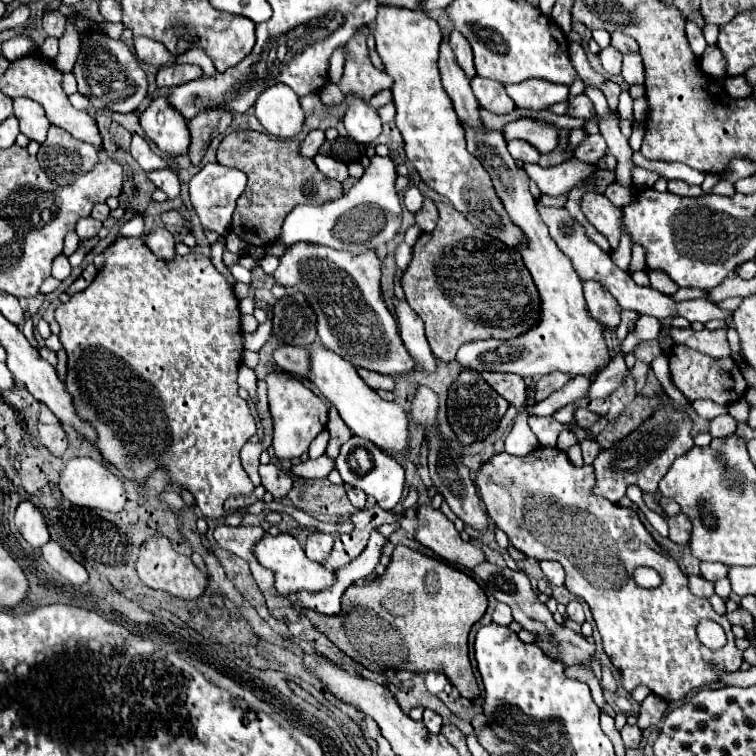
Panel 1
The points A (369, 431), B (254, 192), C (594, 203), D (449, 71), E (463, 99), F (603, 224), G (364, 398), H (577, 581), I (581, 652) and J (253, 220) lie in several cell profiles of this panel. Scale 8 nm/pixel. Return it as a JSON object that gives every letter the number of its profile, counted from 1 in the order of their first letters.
{"A":1,"B":2,"C":3,"D":4,"E":4,"F":3,"G":1,"H":5,"I":6,"J":2}

